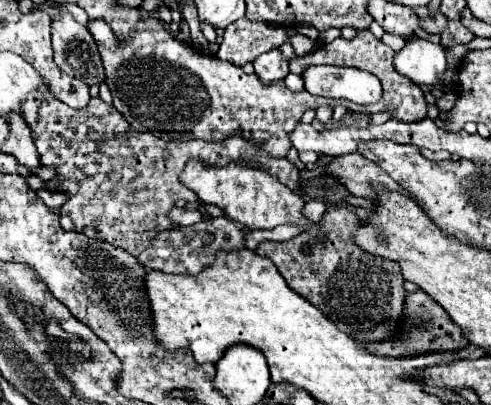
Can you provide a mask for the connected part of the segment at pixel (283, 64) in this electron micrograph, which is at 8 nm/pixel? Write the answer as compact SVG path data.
M280 50L266 52L264 56L258 56L252 64L262 84L274 84L278 80L284 80L288 74L288 60L282 56Z

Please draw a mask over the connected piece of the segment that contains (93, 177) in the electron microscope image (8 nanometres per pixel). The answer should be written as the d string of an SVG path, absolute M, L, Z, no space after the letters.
M92 98L88 108L74 110L66 106L60 100L48 100L48 104L24 104L22 112L26 124L32 128L32 134L36 136L36 148L40 152L44 166L54 166L58 170L58 178L62 182L62 192L70 196L70 200L60 208L60 224L66 230L84 232L88 238L104 238L110 244L116 244L124 248L130 254L144 252L144 246L148 246L148 240L156 236L156 232L164 228L172 228L174 224L168 218L168 212L178 200L194 202L198 200L194 192L190 192L184 184L180 184L179 176L188 160L204 162L204 166L228 166L232 162L246 164L256 170L264 170L272 176L276 176L282 184L298 192L296 184L300 180L300 172L296 166L292 166L286 158L270 158L264 156L258 148L248 144L248 140L232 138L222 142L204 142L204 140L162 140L148 132L136 132L124 116L110 104L104 104L100 98Z

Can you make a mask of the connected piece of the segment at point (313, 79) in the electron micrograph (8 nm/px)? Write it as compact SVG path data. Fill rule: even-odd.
M312 66L302 74L306 90L324 98L346 98L356 104L372 104L382 96L380 80L368 72L346 66Z

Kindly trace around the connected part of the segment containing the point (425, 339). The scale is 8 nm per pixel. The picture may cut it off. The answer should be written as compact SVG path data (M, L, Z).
M416 290L406 296L406 314L402 318L402 334L396 340L386 340L384 344L364 344L370 352L382 356L412 356L412 354L428 354L428 352L442 352L442 350L460 350L468 346L466 338L462 336L460 328L450 320L440 304L436 304L426 292Z

